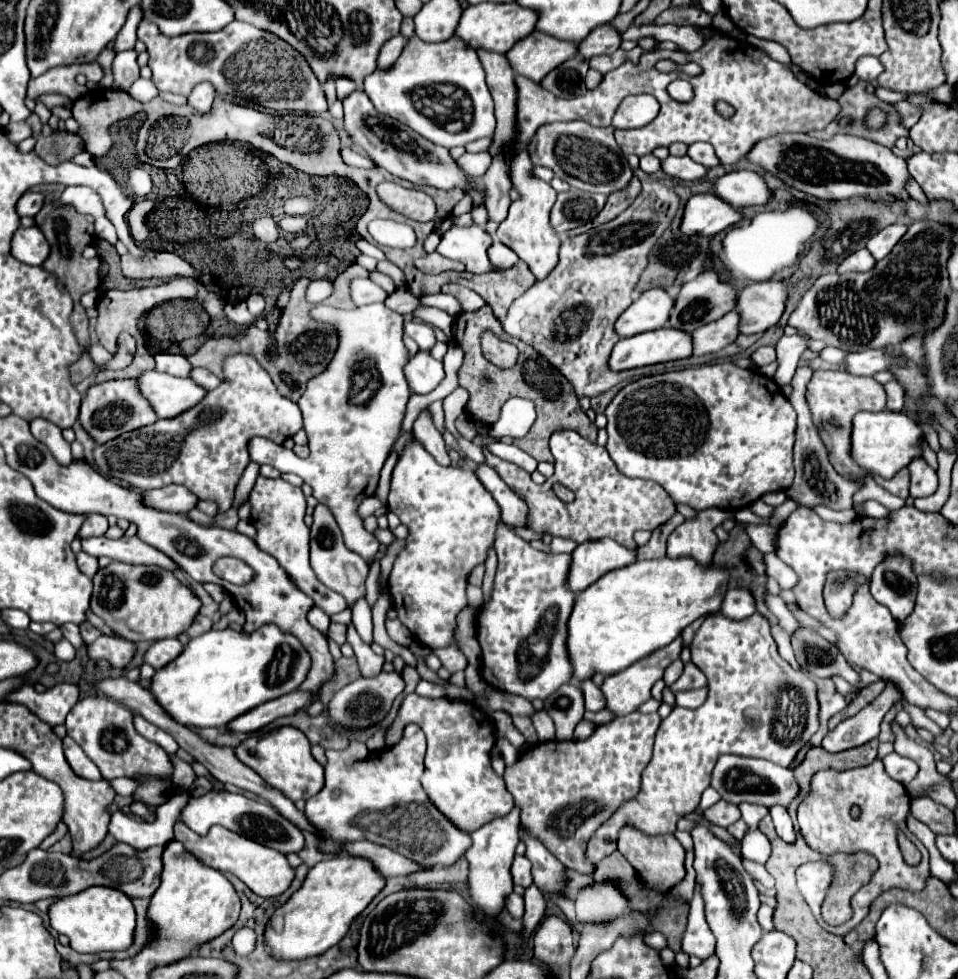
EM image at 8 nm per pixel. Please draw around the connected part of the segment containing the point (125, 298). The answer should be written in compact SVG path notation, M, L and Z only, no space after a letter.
M174 277L170 279L170 283L166 285L160 285L160 287L146 287L146 289L132 289L132 291L118 291L118 289L112 289L112 291L106 291L98 303L98 325L96 325L96 333L100 337L100 343L110 351L114 353L116 351L116 339L122 331L128 331L136 341L138 341L138 351L136 351L136 357L132 361L130 367L126 369L120 369L120 371L102 371L100 373L100 381L110 381L110 379L128 379L128 377L138 377L142 375L142 371L152 371L154 369L154 359L152 355L146 351L146 337L144 337L144 331L138 327L140 319L156 305L168 301L168 299L194 299L196 297L196 285L194 281L190 279L184 279L184 277Z

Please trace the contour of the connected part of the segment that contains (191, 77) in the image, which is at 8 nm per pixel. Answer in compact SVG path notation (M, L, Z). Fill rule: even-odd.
M142 19L138 25L138 39L146 43L152 81L160 91L190 95L196 83L210 81L214 83L218 95L228 95L248 87L256 105L274 113L308 111L324 115L328 111L324 89L314 71L310 71L310 65L306 65L306 59L274 33L262 31L250 23L232 21L216 33L186 33L166 37L160 33L156 23Z

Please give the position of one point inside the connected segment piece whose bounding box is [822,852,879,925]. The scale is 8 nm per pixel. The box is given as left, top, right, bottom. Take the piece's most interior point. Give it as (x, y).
(852, 871)

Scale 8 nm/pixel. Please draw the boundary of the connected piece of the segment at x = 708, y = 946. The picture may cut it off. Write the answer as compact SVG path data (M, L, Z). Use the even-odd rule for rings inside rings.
M696 885L694 899L690 901L688 925L682 939L682 951L688 955L696 955L706 959L714 953L714 935L704 919L704 903L700 899L700 885Z

